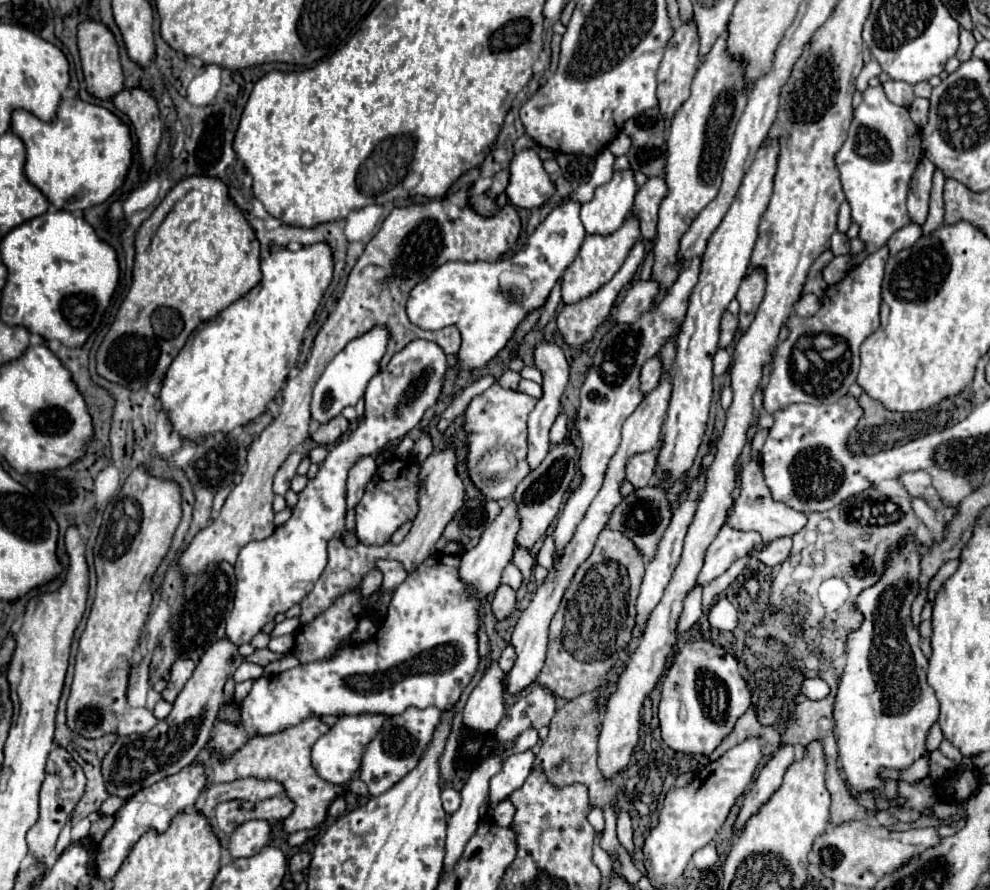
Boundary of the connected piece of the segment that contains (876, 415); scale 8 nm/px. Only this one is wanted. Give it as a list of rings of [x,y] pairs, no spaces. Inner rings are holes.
[[[862,394],[858,398],[858,404],[864,410],[864,414],[858,420],[856,428],[848,436],[848,450],[852,454],[868,454],[868,456],[878,454],[882,450],[902,446],[902,444],[906,444],[910,440],[916,440],[916,438],[922,438],[926,434],[940,432],[942,428],[950,428],[950,424],[958,424],[958,420],[964,420],[972,412],[970,400],[968,400],[966,394],[946,398],[946,400],[940,402],[940,406],[934,406],[934,408],[922,410],[922,412],[912,412],[912,414],[890,412],[890,410],[882,408],[882,404],[878,404],[876,400],[870,400],[870,396],[866,396],[866,394]]]

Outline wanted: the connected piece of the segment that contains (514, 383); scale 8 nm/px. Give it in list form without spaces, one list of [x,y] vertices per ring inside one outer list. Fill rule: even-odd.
[[[506,369],[504,374],[498,380],[498,383],[503,388],[517,390],[520,380],[521,376],[519,373]]]

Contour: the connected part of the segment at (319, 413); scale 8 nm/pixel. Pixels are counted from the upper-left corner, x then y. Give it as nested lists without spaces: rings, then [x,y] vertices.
[[[378,326],[372,328],[368,334],[354,338],[342,352],[338,352],[324,374],[320,376],[318,384],[314,386],[314,398],[312,398],[312,420],[326,424],[332,418],[336,418],[346,406],[354,406],[366,392],[366,386],[370,378],[380,370],[380,360],[386,352],[386,342],[388,342],[388,332],[386,328]]]

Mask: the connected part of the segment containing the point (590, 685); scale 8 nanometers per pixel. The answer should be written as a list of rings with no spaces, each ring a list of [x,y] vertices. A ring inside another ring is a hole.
[[[604,528],[596,540],[592,554],[576,570],[570,586],[564,592],[560,608],[550,624],[546,664],[538,676],[538,682],[546,684],[554,692],[554,696],[572,700],[584,692],[592,692],[594,688],[598,688],[608,680],[610,670],[618,660],[622,660],[624,648],[632,640],[632,628],[636,624],[636,598],[642,578],[644,578],[644,560],[638,556],[634,544],[630,544],[626,536],[618,536],[618,532],[610,532],[608,528]]]

